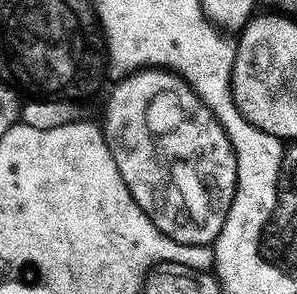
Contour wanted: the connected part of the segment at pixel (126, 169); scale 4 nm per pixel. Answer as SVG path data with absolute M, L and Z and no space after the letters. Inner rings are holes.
M150 68L122 81L123 89L115 95L110 121L102 132L133 200L172 241L183 246L211 246L219 241L237 192L237 156L225 128L178 74ZM167 202L176 202L179 210L167 214Z

